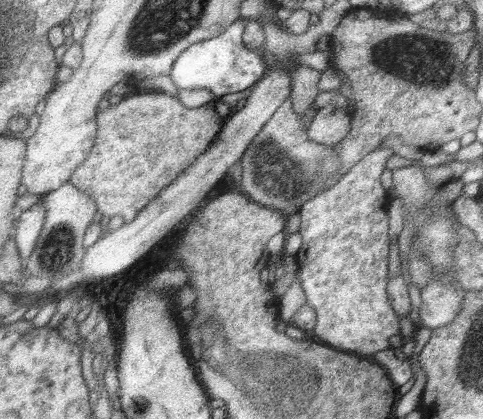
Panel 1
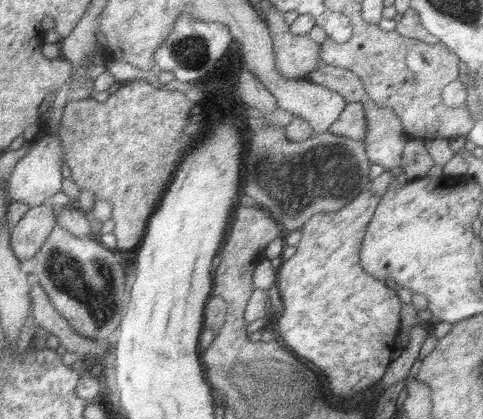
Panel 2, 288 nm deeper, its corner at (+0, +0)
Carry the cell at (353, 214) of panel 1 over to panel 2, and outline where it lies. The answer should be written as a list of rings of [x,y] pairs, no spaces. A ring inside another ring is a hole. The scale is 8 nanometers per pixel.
[[[365,188],[365,190],[359,192],[349,204],[345,204],[341,210],[337,210],[337,212],[317,212],[317,214],[313,214],[313,216],[307,220],[307,224],[303,224],[303,228],[301,228],[301,240],[299,240],[299,244],[297,244],[297,252],[295,252],[287,262],[283,260],[283,262],[281,262],[281,268],[277,268],[277,284],[275,284],[275,286],[277,286],[277,290],[279,290],[281,304],[283,304],[285,310],[283,310],[283,314],[277,318],[277,332],[275,332],[275,336],[277,336],[279,342],[283,342],[283,346],[287,348],[287,352],[293,352],[295,358],[305,360],[309,366],[313,366],[315,370],[319,370],[321,376],[325,378],[325,388],[329,388],[329,396],[341,398],[341,400],[343,400],[343,398],[351,398],[355,392],[373,386],[379,378],[385,376],[385,372],[387,372],[387,368],[389,368],[389,364],[391,364],[389,356],[391,356],[391,352],[395,350],[393,340],[395,340],[395,336],[401,332],[401,314],[399,314],[401,300],[397,298],[395,290],[387,288],[383,282],[375,280],[373,276],[367,276],[367,274],[363,272],[361,258],[359,258],[359,254],[361,254],[361,244],[363,244],[363,238],[365,238],[365,232],[367,232],[367,224],[371,222],[373,214],[375,214],[375,210],[377,210],[379,200],[381,200],[381,198],[377,198],[369,188]]]

